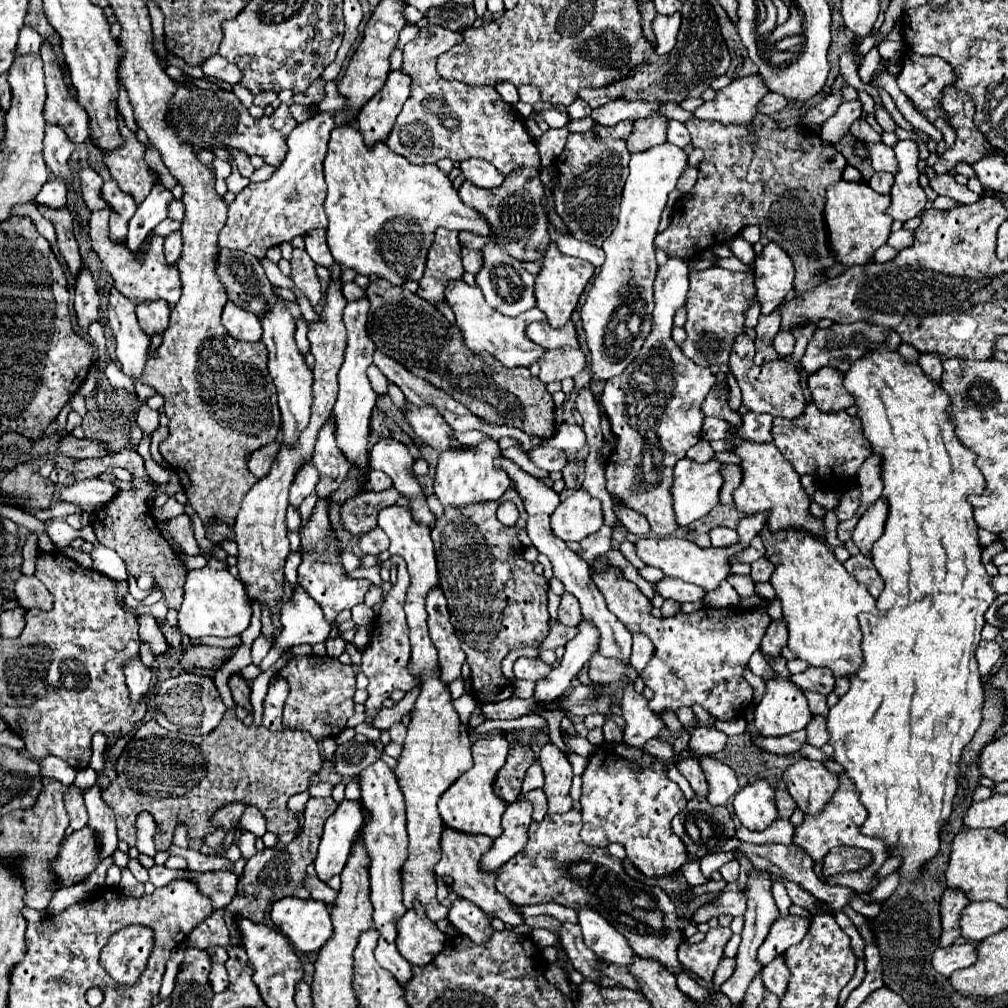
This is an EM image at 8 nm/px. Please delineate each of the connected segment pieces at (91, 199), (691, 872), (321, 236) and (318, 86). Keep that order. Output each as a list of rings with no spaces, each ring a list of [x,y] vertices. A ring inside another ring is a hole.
[[[90,167],[80,169],[82,197],[84,197],[90,211],[98,211],[98,209],[106,207],[104,201],[100,201],[100,185],[102,185],[102,177],[94,169],[90,169]]]
[[[688,861],[688,863],[682,867],[682,873],[684,873],[684,879],[688,881],[690,887],[708,883],[708,879],[706,879],[706,877],[702,875],[702,871],[700,871],[700,861]]]
[[[326,229],[304,233],[304,245],[306,245],[306,253],[310,255],[314,263],[324,265],[324,267],[330,267],[334,263],[334,257],[326,245]]]
[[[316,79],[304,93],[294,95],[294,103],[304,103],[304,105],[318,105],[324,99],[326,91],[324,91],[324,81]]]

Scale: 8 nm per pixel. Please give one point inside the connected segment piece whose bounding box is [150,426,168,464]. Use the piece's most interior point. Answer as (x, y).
(160, 433)

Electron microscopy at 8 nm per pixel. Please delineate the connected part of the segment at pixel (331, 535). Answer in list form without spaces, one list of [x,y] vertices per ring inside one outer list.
[[[320,497],[314,511],[312,511],[312,517],[308,519],[308,523],[302,523],[298,529],[300,539],[302,539],[302,545],[300,545],[302,563],[298,565],[298,583],[322,607],[326,621],[332,623],[340,611],[350,609],[356,603],[362,603],[364,595],[372,583],[368,579],[352,579],[344,571],[344,567],[340,563],[340,555],[344,553],[344,547],[340,547],[336,533],[330,525],[330,519],[328,519],[330,503],[328,503],[328,499],[330,497]]]

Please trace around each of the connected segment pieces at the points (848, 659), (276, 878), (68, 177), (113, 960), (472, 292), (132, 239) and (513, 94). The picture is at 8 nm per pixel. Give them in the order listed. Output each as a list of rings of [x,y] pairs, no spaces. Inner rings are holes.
[[[764,527],[758,535],[766,547],[766,559],[776,567],[770,583],[782,601],[790,651],[814,667],[832,669],[834,677],[852,677],[862,665],[858,613],[876,609],[874,597],[864,583],[856,581],[844,569],[832,549],[812,533],[802,529],[780,529],[772,533]]]
[[[310,797],[306,807],[308,807],[308,817],[302,825],[302,833],[292,843],[288,843],[288,845],[278,843],[276,847],[264,849],[264,851],[256,853],[252,859],[248,859],[248,863],[242,871],[242,877],[238,881],[238,891],[236,891],[232,903],[224,907],[224,921],[230,931],[230,945],[236,945],[236,947],[242,945],[242,937],[236,927],[236,917],[246,917],[254,923],[262,923],[266,909],[270,907],[270,903],[274,903],[274,887],[296,887],[296,889],[302,887],[302,881],[306,877],[306,867],[316,859],[324,821],[336,811],[338,803],[332,797],[326,797],[326,799]]]
[[[46,125],[44,161],[48,169],[66,183],[66,187],[74,185],[74,177],[68,167],[68,159],[74,149],[76,147],[72,147],[72,143],[68,141],[68,137],[64,137],[64,131],[58,125]]]
[[[130,925],[128,929],[122,929],[110,937],[108,945],[102,949],[100,965],[112,979],[132,985],[144,971],[152,945],[152,931],[144,929],[142,925]]]
[[[450,281],[446,285],[444,297],[446,297],[448,307],[454,311],[456,323],[464,333],[464,341],[466,341],[468,349],[472,349],[476,353],[488,351],[496,359],[500,359],[500,363],[504,367],[530,367],[532,363],[540,361],[542,353],[546,353],[546,349],[540,349],[540,345],[536,347],[532,341],[528,341],[528,337],[524,337],[526,325],[530,325],[532,321],[546,321],[544,313],[538,307],[532,307],[530,311],[526,311],[518,317],[506,317],[484,301],[480,287],[476,287],[476,285],[470,287],[464,281]]]
[[[156,185],[152,188],[150,195],[146,197],[144,203],[138,205],[136,215],[130,221],[128,229],[128,241],[126,247],[130,253],[138,255],[140,243],[146,239],[146,235],[167,218],[167,206],[174,199],[171,191],[163,185]]]
[[[496,81],[496,85],[494,85],[494,89],[504,97],[504,101],[508,101],[510,105],[514,105],[514,103],[518,103],[518,91],[516,91],[516,87],[508,81]]]

